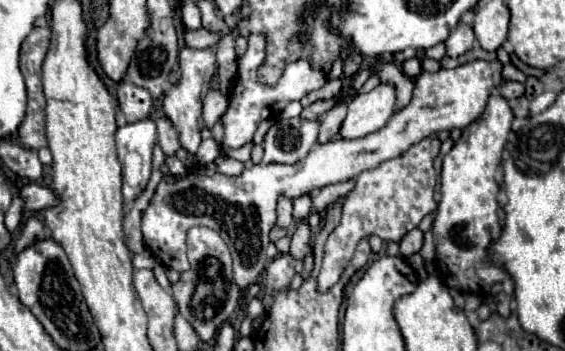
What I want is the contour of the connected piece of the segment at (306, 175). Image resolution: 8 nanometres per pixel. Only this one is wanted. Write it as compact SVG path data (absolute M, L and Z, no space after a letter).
M475 60L453 70L439 70L435 74L421 72L415 80L415 90L411 102L393 114L389 124L359 140L329 140L325 144L315 144L301 164L257 164L243 170L237 178L227 178L223 174L215 176L193 176L187 174L183 180L169 184L165 178L157 186L149 208L143 214L143 238L147 248L155 254L159 262L177 272L189 270L187 260L187 230L193 226L207 226L221 234L233 256L233 276L239 288L249 288L257 282L265 268L265 250L269 246L269 230L277 220L277 200L281 196L293 200L313 190L325 188L329 184L345 182L365 168L375 168L377 164L401 156L413 144L421 142L425 136L437 134L441 130L465 128L477 120L493 88L499 88L505 80L501 76L503 64L499 60L485 62Z

